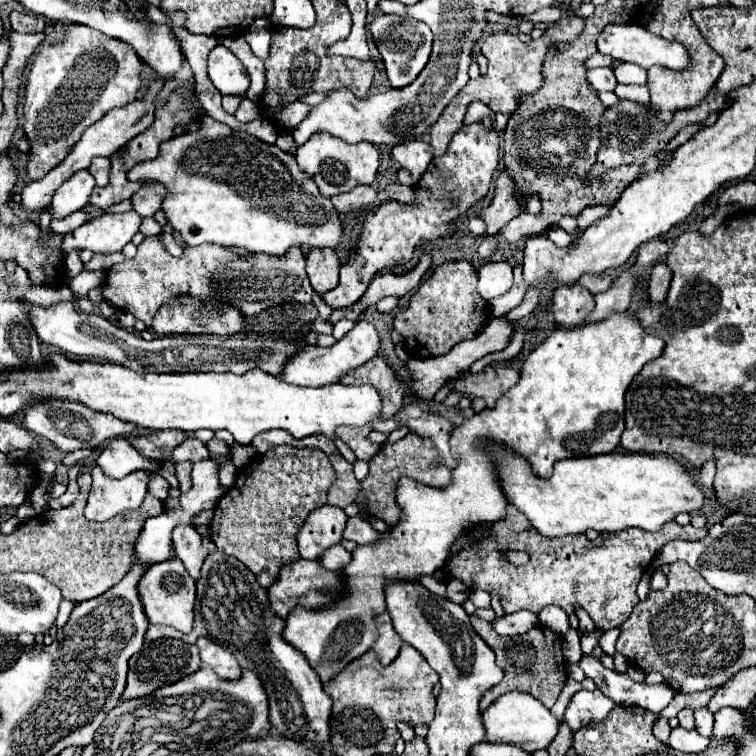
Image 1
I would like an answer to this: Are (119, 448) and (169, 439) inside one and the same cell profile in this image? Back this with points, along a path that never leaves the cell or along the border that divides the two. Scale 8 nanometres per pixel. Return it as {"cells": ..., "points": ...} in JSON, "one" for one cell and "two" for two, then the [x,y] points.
{"cells":"two","points":[[128,438],[129,443],[133,445],[133,447],[137,449],[138,452],[141,452],[142,456],[148,457],[150,460],[155,460],[160,463]]}

